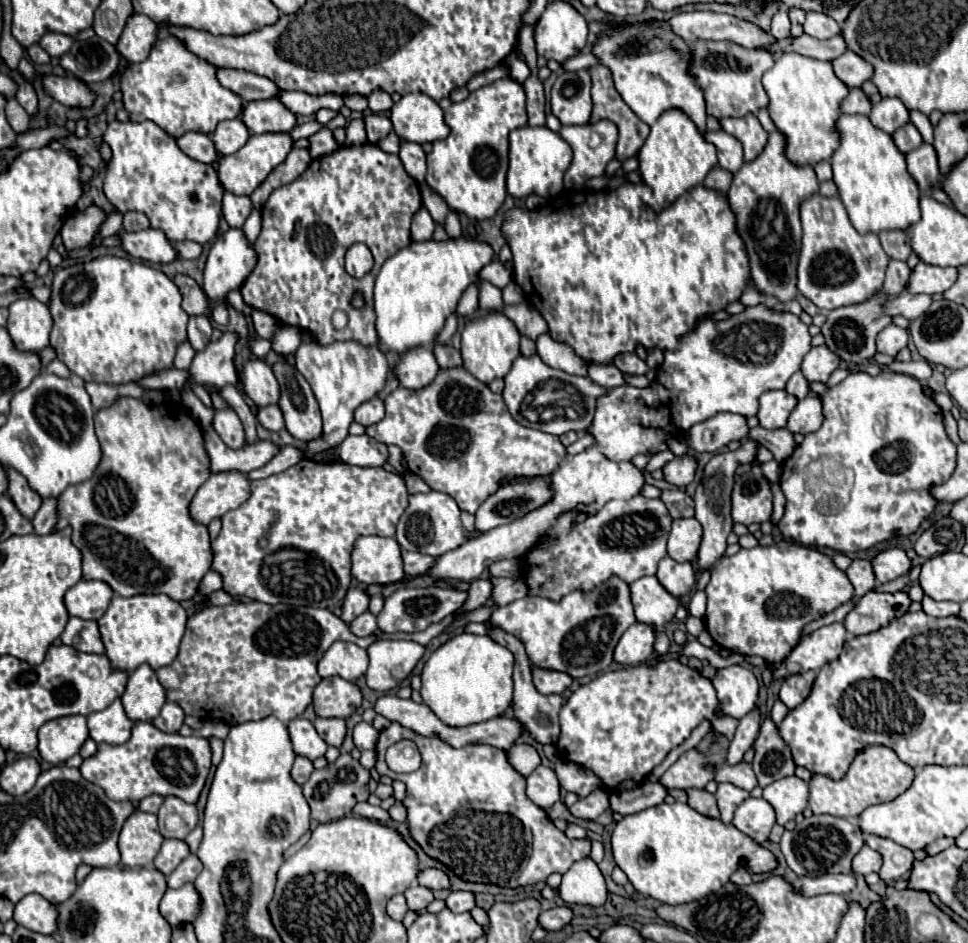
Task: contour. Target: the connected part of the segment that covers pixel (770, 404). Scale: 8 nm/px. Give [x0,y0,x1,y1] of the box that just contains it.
[758,391,796,429]

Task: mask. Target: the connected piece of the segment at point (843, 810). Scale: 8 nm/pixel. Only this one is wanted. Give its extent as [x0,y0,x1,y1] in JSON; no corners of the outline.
[810,747,914,819]

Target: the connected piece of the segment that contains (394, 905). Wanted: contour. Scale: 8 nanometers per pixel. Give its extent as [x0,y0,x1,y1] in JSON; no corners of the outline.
[388,895,408,921]

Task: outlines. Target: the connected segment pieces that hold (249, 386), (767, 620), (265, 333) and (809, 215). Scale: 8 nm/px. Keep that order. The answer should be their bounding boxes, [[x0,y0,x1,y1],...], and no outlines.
[[240,359,280,407],[706,541,854,663],[252,311,278,339],[798,193,888,313]]

